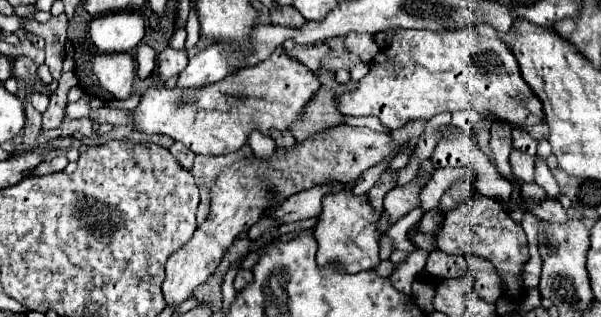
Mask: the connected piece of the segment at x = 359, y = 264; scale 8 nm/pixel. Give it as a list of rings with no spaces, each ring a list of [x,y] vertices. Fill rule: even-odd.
[[[342,190],[338,194],[326,194],[326,198],[322,200],[322,214],[314,228],[314,238],[318,242],[318,254],[316,254],[318,266],[334,262],[350,274],[372,270],[380,262],[378,258],[380,234],[376,230],[378,218],[380,214],[368,206],[366,196],[354,196],[350,190]]]

